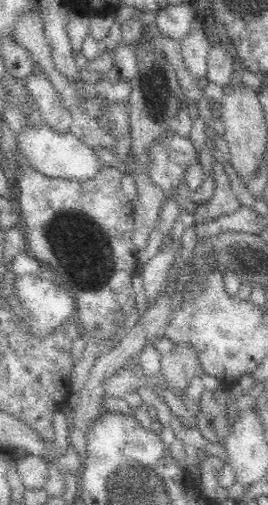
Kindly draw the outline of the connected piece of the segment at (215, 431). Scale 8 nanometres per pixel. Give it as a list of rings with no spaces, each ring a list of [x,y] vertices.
[[[205,390],[198,401],[197,428],[201,435],[218,444],[225,444],[225,439],[229,434],[230,424],[226,413],[215,404],[213,393]]]

